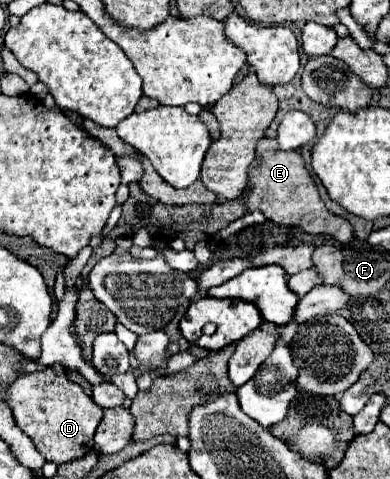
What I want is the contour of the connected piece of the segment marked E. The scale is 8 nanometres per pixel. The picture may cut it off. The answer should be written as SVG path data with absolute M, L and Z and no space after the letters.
M261 139L255 149L255 161L249 167L247 177L247 213L261 211L267 219L281 223L281 225L299 225L303 231L313 235L331 235L339 243L349 243L353 237L353 227L347 219L333 215L327 211L325 203L321 201L315 183L305 169L305 161L297 151L281 151L275 145L275 139Z

